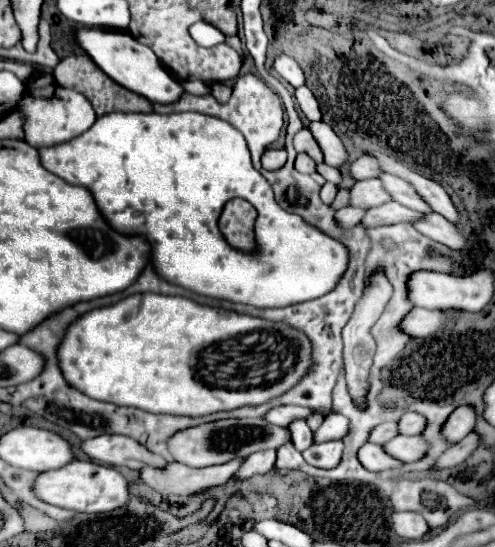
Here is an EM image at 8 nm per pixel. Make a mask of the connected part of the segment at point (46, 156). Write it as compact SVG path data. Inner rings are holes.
M112 112L112 114L106 114L106 116L100 116L94 126L90 130L86 130L82 136L78 138L72 138L64 144L56 144L56 146L44 146L44 148L38 148L38 154L40 154L40 164L60 176L62 180L66 180L68 184L74 184L74 186L84 186L90 190L90 194L94 196L94 202L102 214L102 218L108 222L108 226L112 226L112 230L124 234L124 236L142 236L150 246L150 256L148 256L148 262L154 266L154 272L164 278L166 282L170 284L176 284L184 290L190 290L190 292L196 292L200 296L208 296L208 298L216 298L216 300L230 300L230 302L236 302L236 304L248 304L248 306L256 306L256 308L284 308L284 306L292 306L292 304L298 304L298 302L306 302L306 300L314 300L314 298L320 298L324 294L328 294L340 280L340 274L344 274L344 268L348 264L348 252L346 248L332 240L330 236L324 236L320 230L312 228L310 224L306 224L300 216L296 214L288 214L284 212L276 200L274 200L274 194L272 194L272 188L270 184L262 178L262 174L258 170L254 170L252 162L250 162L250 152L246 148L246 140L244 136L228 126L224 120L218 120L218 118L210 118L210 116L204 116L204 114L194 114L194 112L184 112L184 114L172 114L172 116L160 116L156 112L152 114L126 114L126 112ZM232 198L244 198L248 200L256 212L258 212L258 220L256 220L256 228L254 228L254 242L256 242L256 250L236 250L232 246L228 246L228 242L224 240L224 236L220 234L220 228L218 228L218 218L222 214L222 208L228 200Z

